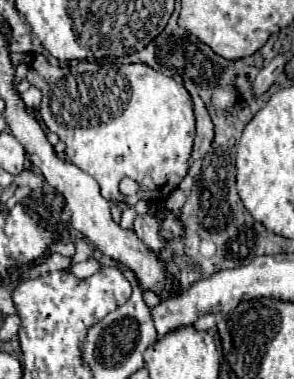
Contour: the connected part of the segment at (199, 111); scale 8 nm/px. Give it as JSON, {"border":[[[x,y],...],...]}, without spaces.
{"border":[[[200,97],[194,99],[194,115],[196,115],[196,139],[194,139],[194,147],[192,147],[190,165],[194,161],[200,161],[210,151],[210,145],[214,141],[214,125],[212,125],[212,119]]]}

